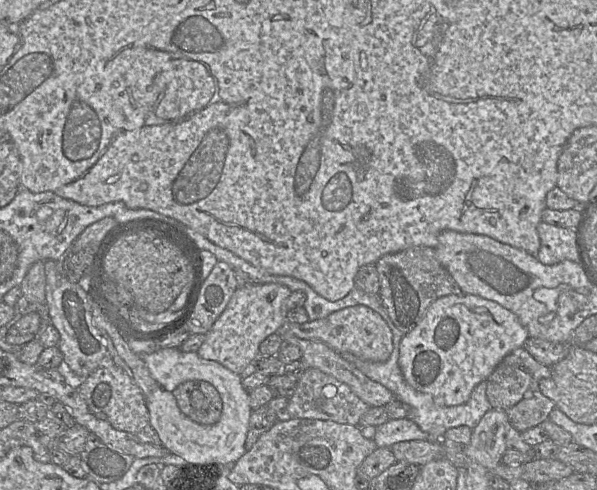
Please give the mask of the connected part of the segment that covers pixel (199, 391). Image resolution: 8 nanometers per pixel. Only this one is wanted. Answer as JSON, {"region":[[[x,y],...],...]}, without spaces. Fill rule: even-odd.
{"region":[[[201,380],[186,381],[172,393],[181,412],[192,421],[212,425],[219,420],[220,395],[212,384]]]}

